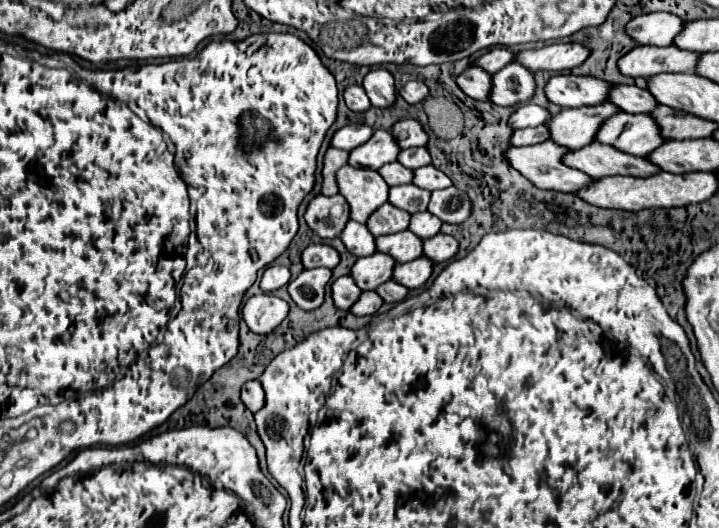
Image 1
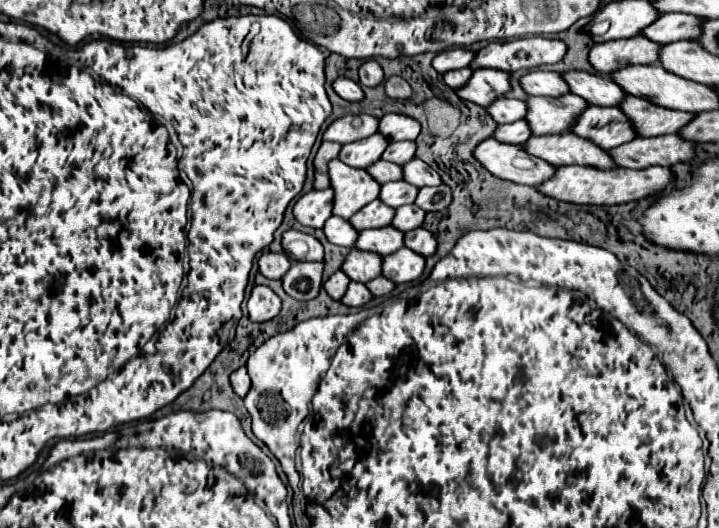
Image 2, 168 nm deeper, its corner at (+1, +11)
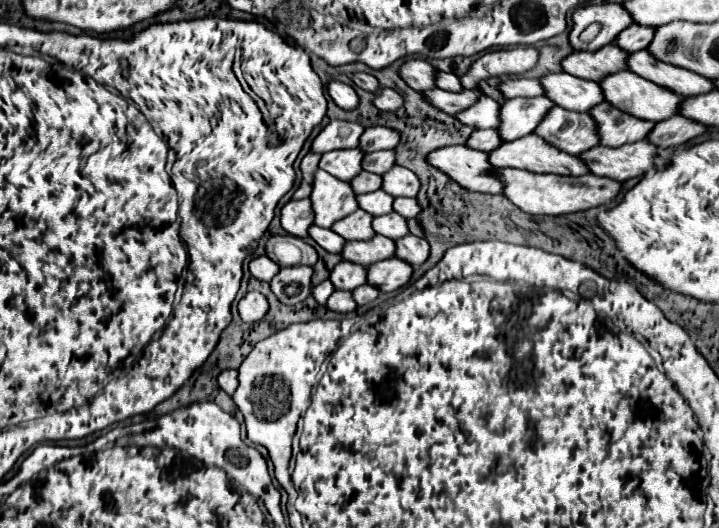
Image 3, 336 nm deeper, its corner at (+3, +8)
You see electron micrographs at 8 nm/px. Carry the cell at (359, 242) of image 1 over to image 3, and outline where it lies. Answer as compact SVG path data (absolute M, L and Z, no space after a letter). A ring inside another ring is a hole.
M310 226L310 228L308 228L308 236L310 236L316 244L320 244L326 252L334 252L334 254L338 254L340 248L342 248L344 242L346 242L346 240L340 240L340 236L336 236L336 232L324 230L324 228L316 228L316 226Z

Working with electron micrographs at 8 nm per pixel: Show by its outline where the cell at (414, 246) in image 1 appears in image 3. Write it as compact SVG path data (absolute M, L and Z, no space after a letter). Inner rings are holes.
M374 236L370 240L358 240L358 242L346 242L340 256L346 262L352 264L360 264L364 268L368 268L374 262L386 260L394 256L394 242L388 240L386 236Z

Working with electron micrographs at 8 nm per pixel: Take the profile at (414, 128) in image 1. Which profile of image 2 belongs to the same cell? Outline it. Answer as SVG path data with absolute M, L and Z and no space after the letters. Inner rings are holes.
M388 113L380 119L380 129L382 135L388 137L388 141L414 141L420 133L420 123L414 117L408 115L398 115L398 113Z

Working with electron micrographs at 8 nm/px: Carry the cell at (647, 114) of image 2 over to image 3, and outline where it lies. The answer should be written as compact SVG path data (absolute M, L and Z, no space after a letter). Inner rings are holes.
M596 104L588 110L596 124L596 132L602 146L622 146L628 142L644 140L652 130L652 122L636 120L634 116L624 116L618 108L608 108L608 104Z

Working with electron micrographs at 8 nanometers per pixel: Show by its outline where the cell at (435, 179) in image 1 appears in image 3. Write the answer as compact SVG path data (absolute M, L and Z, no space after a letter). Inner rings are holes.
M392 166L382 176L382 190L386 194L390 194L392 198L398 198L398 196L416 196L418 188L420 188L420 182L418 182L416 174L410 172L408 168Z

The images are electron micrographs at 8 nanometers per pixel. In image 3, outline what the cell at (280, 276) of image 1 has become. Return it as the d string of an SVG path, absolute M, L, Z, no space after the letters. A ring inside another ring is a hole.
M258 256L250 262L250 274L256 278L256 280L264 280L264 282L270 282L276 272L280 270L280 266L276 266L268 256Z

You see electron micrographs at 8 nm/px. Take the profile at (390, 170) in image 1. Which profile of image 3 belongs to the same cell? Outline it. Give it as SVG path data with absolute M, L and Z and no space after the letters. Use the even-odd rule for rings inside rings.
M360 172L356 178L352 178L352 190L354 194L366 194L366 192L374 192L380 188L380 180L382 176L376 174L368 174L368 172Z

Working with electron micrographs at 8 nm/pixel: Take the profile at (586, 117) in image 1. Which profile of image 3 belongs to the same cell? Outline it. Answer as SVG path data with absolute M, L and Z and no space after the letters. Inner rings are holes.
M544 96L536 98L512 98L500 106L498 136L504 142L512 142L518 136L532 134L532 128L540 122L540 116L552 108L552 102Z

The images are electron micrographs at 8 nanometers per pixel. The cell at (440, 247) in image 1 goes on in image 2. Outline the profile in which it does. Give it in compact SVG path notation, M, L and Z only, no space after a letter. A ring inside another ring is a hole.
M418 227L418 229L412 229L406 233L406 247L420 253L422 257L430 257L436 253L438 241L436 241L434 233L430 233L424 227Z

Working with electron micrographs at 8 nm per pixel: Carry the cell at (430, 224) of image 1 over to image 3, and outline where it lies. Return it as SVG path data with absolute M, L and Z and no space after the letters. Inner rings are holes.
M394 212L392 214L384 214L384 216L376 216L372 220L372 228L376 234L382 234L390 240L398 240L402 236L408 234L408 224L402 216L396 216Z

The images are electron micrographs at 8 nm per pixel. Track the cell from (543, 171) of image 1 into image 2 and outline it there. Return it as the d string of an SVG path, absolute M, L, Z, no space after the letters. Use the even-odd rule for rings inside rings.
M496 139L482 141L474 151L478 161L490 169L496 177L522 183L522 185L540 185L548 181L558 171L556 165L532 157L522 145L500 143Z

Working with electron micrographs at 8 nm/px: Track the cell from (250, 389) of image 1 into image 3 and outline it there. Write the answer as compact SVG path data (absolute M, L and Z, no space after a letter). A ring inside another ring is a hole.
M222 370L220 374L218 374L218 386L226 392L226 394L232 394L234 390L236 390L236 384L238 384L238 380L236 380L236 376L238 376L238 372L236 370Z

